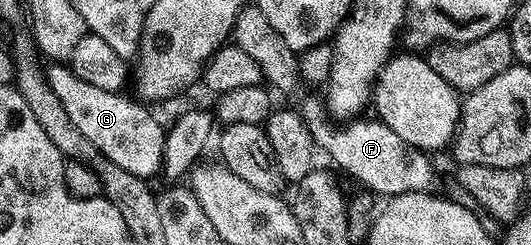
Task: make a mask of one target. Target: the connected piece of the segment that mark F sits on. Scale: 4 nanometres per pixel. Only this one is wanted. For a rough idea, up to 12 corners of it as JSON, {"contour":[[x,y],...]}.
{"contour":[[305,114],[316,147],[372,195],[421,194],[437,175],[382,120],[334,130]]}

